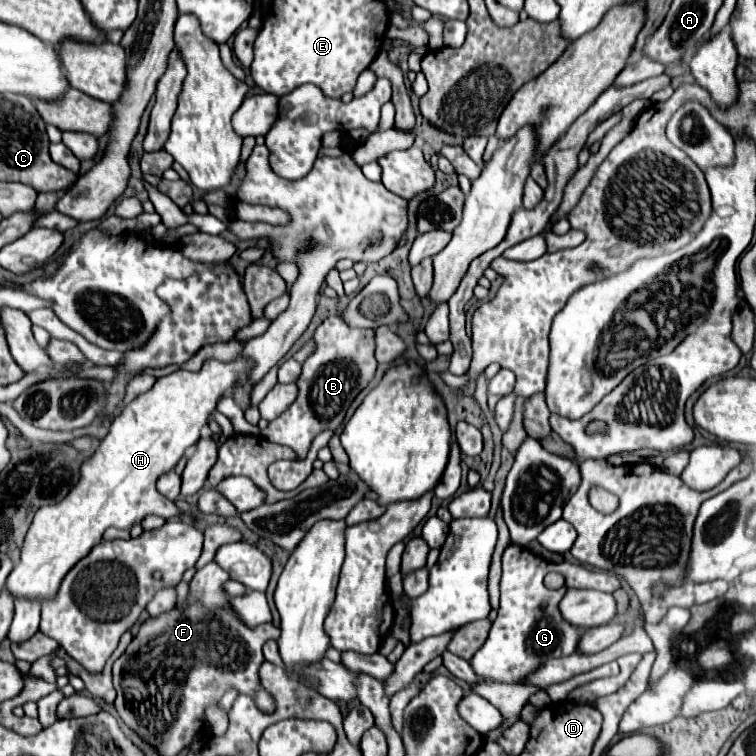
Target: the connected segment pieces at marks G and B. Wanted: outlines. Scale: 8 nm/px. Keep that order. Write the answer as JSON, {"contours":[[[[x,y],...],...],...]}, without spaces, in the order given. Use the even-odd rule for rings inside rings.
{"contours":[[[[510,544],[504,550],[504,556],[502,556],[502,580],[500,580],[500,610],[498,610],[498,616],[496,616],[496,620],[492,624],[488,640],[484,642],[484,646],[472,658],[472,668],[476,670],[476,674],[480,674],[484,678],[490,678],[490,680],[496,680],[496,682],[512,684],[512,682],[518,682],[520,678],[524,678],[524,674],[530,674],[532,670],[536,670],[536,666],[540,666],[540,662],[546,662],[548,658],[568,656],[568,654],[576,652],[582,632],[562,618],[562,612],[560,612],[560,606],[558,606],[562,596],[564,596],[564,590],[568,590],[568,588],[582,588],[582,590],[596,588],[596,590],[602,590],[602,592],[614,592],[614,590],[620,588],[620,580],[618,580],[618,574],[614,574],[614,572],[588,570],[582,564],[544,562],[542,558],[534,556],[528,548]],[[548,572],[560,572],[566,578],[566,584],[560,590],[546,588],[542,580],[544,580],[544,576]]],[[[340,316],[326,318],[314,332],[316,350],[306,358],[302,374],[298,378],[298,398],[284,410],[276,420],[268,424],[262,432],[270,442],[288,446],[296,452],[296,460],[304,460],[312,440],[324,430],[340,428],[346,408],[364,390],[376,374],[378,360],[374,356],[376,350],[376,334],[368,328],[352,328]]]]}

